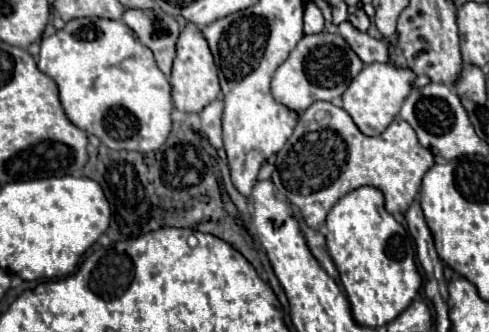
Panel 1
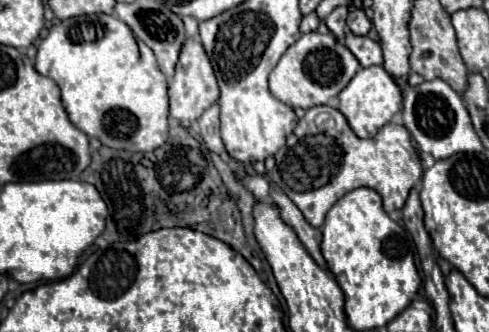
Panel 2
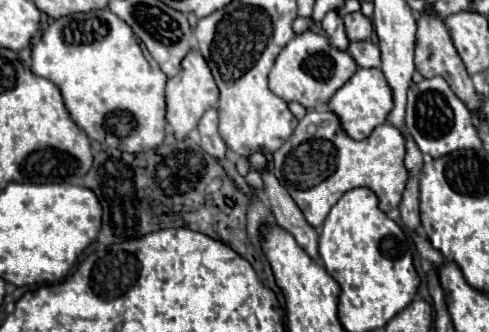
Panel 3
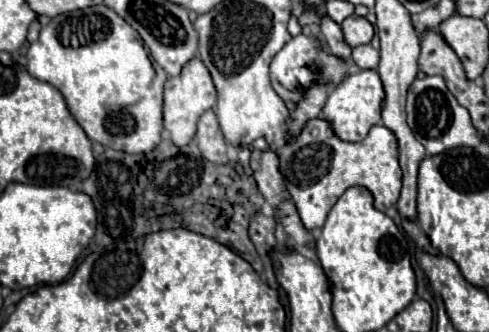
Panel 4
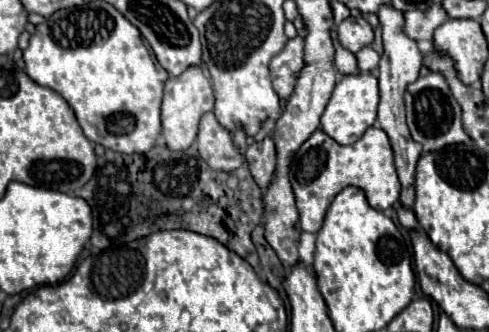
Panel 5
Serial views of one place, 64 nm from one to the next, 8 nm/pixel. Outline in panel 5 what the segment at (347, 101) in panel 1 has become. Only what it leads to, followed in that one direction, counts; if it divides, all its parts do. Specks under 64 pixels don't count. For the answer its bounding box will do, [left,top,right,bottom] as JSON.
[320,72,380,144]

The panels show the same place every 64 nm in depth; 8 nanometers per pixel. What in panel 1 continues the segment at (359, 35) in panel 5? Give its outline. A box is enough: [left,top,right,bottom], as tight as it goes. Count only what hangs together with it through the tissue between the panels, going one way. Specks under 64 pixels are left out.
[348,8,370,32]

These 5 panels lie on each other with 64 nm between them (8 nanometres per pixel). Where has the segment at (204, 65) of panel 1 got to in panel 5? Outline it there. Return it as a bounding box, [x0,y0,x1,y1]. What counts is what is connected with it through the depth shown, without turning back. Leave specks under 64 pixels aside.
[162,66,214,150]

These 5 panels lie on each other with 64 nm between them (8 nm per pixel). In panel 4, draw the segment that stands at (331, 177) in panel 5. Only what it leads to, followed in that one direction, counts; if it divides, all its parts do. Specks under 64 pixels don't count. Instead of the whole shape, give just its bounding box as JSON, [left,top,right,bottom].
[276,118,402,230]

